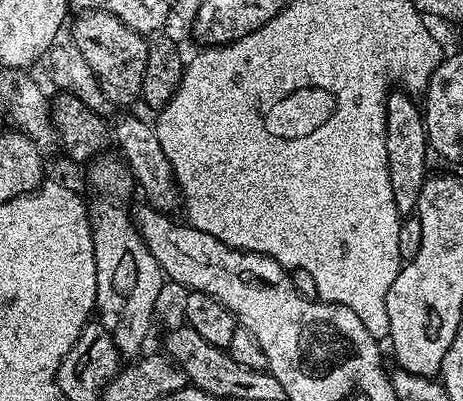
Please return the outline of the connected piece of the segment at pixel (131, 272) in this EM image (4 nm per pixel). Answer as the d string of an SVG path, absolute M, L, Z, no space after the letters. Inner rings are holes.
M96 157L90 163L91 171L87 174L92 188L99 193L99 198L89 202L93 236L91 251L97 264L97 322L109 331L120 355L138 355L144 349L143 341L151 330L157 292L161 292L165 279L157 260L153 260L153 252L145 248L145 240L141 240L137 232L132 211L123 207L127 193L136 189L135 178L127 169L126 162L118 157L105 157Z

